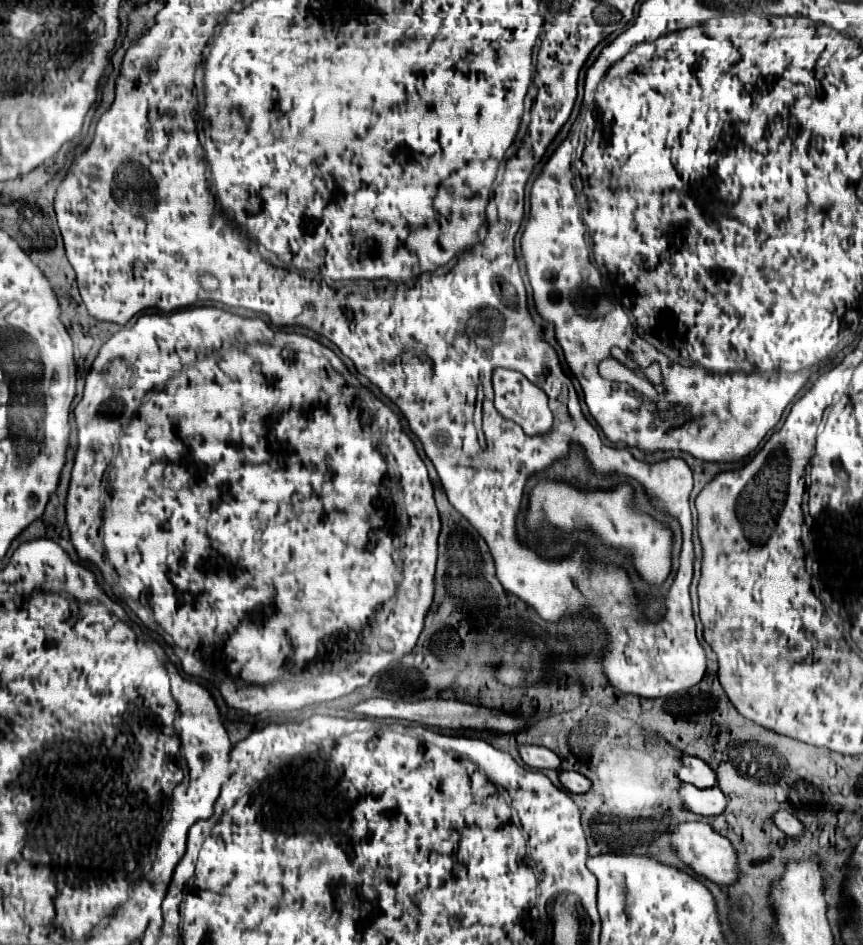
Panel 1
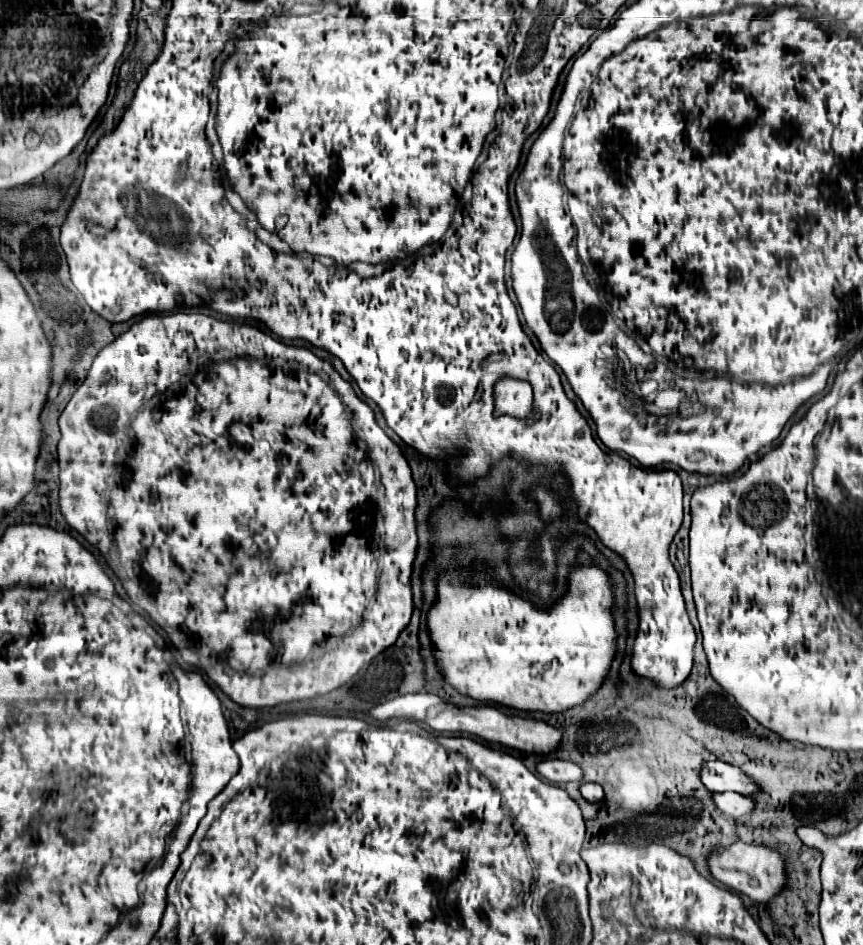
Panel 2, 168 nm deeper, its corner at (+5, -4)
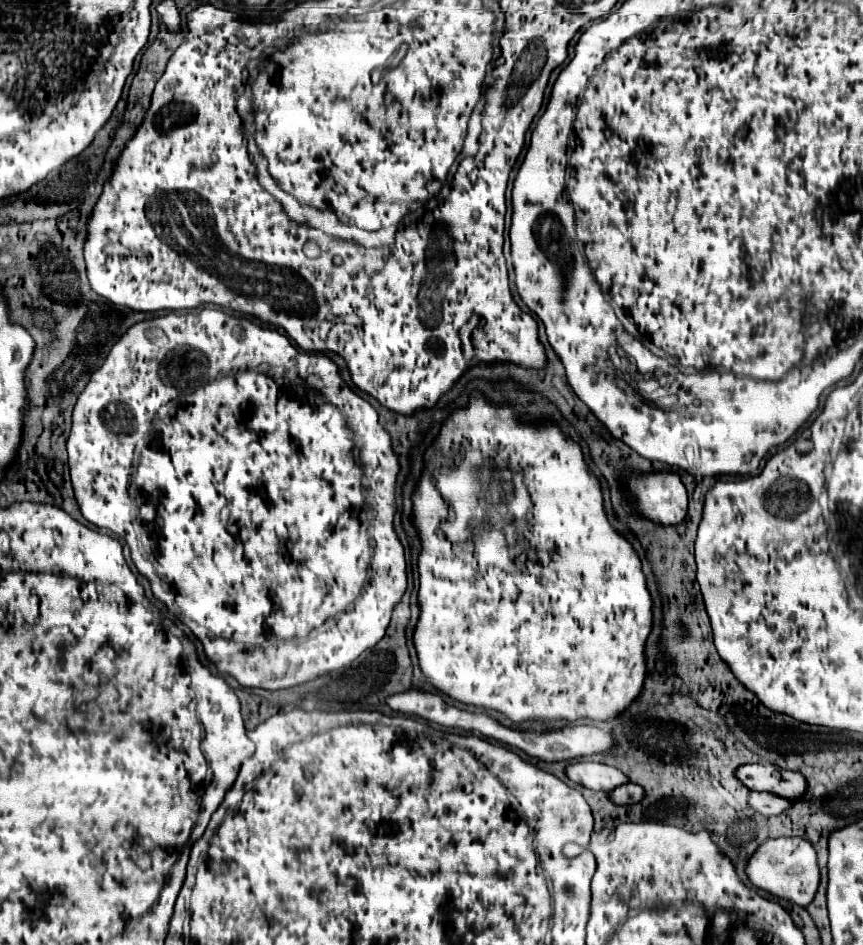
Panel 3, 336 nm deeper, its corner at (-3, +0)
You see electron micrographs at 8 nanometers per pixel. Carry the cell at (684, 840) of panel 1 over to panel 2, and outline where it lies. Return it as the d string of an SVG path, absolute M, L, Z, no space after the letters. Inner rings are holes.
M737 841L729 847L717 847L713 855L709 855L709 869L711 875L733 889L735 893L743 893L749 899L757 903L769 903L777 893L785 889L787 883L787 859L777 849L763 847L763 845L747 845L743 841Z

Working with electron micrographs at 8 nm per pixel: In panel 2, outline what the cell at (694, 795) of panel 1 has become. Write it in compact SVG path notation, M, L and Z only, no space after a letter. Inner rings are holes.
M717 793L713 795L713 801L723 813L731 817L745 817L755 809L753 799L739 795L739 793Z

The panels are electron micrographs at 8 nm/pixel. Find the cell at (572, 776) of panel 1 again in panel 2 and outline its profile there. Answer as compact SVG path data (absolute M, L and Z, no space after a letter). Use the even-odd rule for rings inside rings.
M581 783L581 795L589 801L589 803L599 803L605 799L603 787L597 783Z

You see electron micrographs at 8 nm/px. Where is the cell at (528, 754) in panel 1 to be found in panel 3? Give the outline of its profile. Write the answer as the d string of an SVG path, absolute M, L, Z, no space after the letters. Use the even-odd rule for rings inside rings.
M575 761L575 763L567 765L565 775L573 783L579 783L593 791L611 791L611 787L617 787L617 785L629 781L615 767L609 767L605 763L593 763L593 761Z

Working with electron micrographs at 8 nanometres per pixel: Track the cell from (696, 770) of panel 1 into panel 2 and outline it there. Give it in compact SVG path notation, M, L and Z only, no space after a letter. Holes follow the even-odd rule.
M709 761L703 765L701 779L705 787L713 793L735 791L741 795L755 795L759 791L753 777L745 775L739 767L723 763L723 761Z

